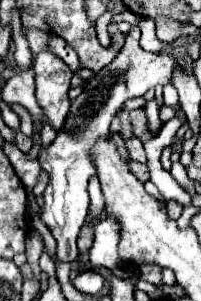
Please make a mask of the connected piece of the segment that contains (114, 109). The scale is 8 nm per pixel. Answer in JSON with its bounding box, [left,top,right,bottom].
[39,28,183,262]

